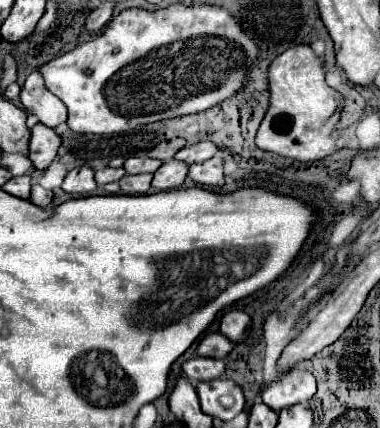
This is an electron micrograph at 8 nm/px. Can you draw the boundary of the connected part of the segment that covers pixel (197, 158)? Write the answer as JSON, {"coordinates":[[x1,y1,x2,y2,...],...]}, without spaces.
{"coordinates":[[200,141,200,143,186,145,184,149,180,149,176,153,176,159,192,165,192,163,202,163,202,161,214,157,216,153,218,153,218,147,212,141]]}

